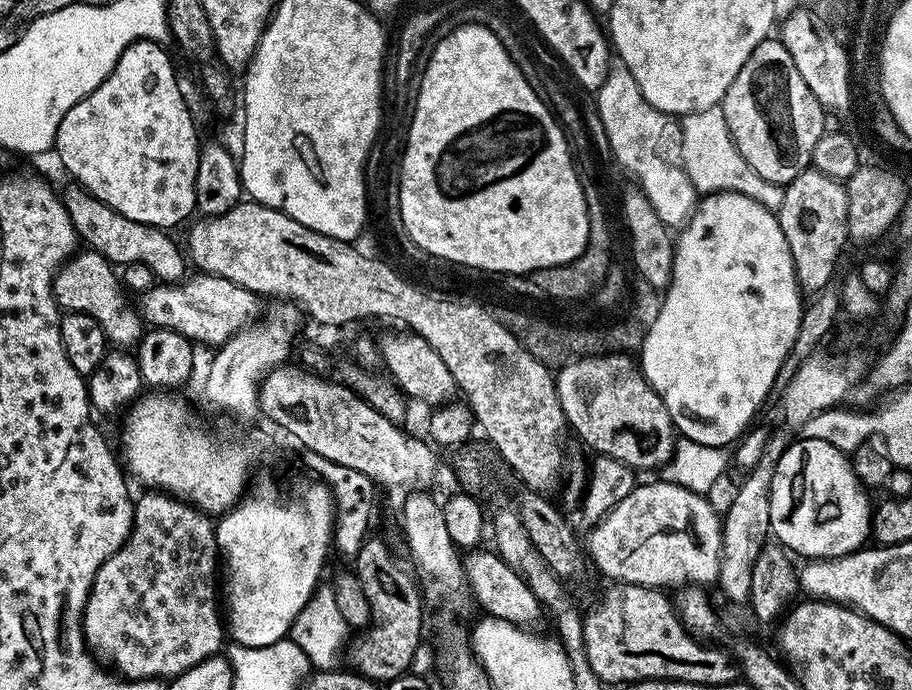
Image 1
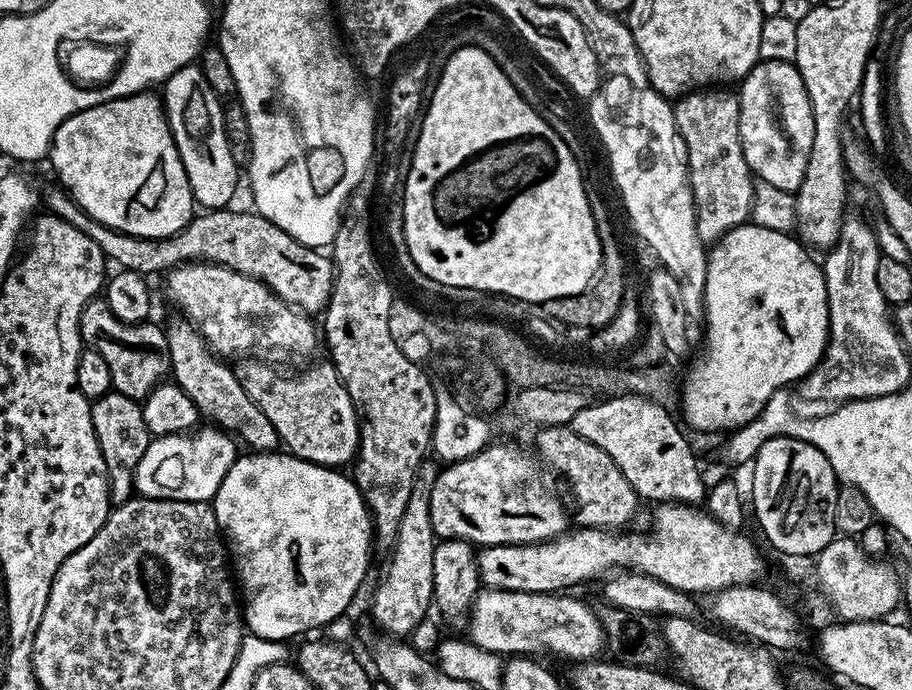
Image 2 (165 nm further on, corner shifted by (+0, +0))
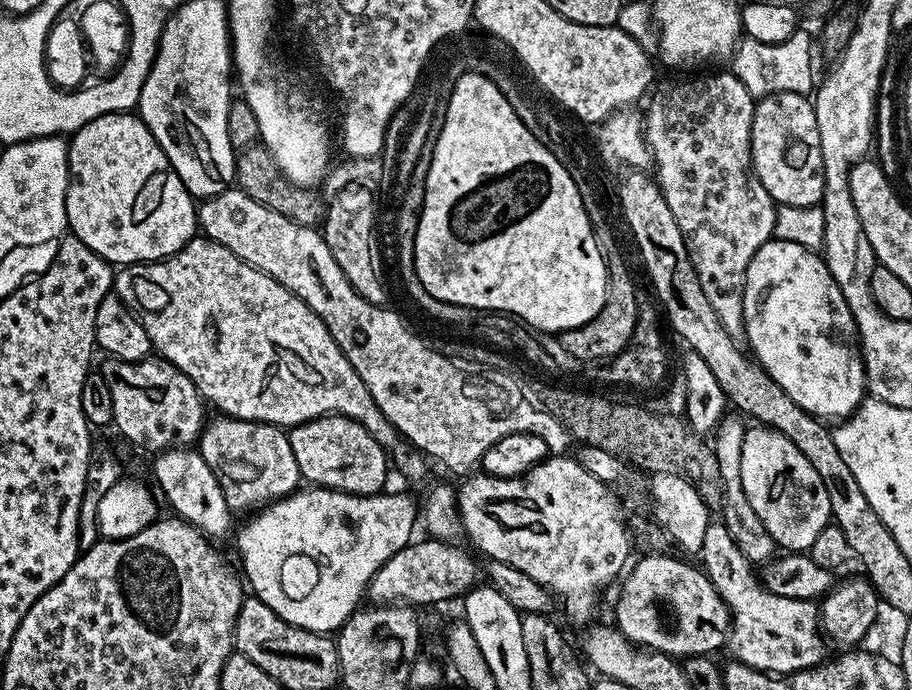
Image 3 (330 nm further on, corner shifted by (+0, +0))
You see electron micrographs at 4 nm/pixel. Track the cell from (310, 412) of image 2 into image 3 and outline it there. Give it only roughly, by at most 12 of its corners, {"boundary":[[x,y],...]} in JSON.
{"boundary":[[356,420],[288,432],[309,485],[385,491],[390,460]]}

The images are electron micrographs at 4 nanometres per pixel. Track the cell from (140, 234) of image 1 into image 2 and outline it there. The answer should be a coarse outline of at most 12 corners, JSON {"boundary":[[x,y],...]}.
{"boundary":[[187,319],[166,324],[171,379],[205,421],[258,452],[278,441]]}

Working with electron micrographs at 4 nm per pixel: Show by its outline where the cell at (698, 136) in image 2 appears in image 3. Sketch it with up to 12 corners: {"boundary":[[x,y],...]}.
{"boundary":[[731,71],[657,83],[654,179],[718,322],[778,207]]}

